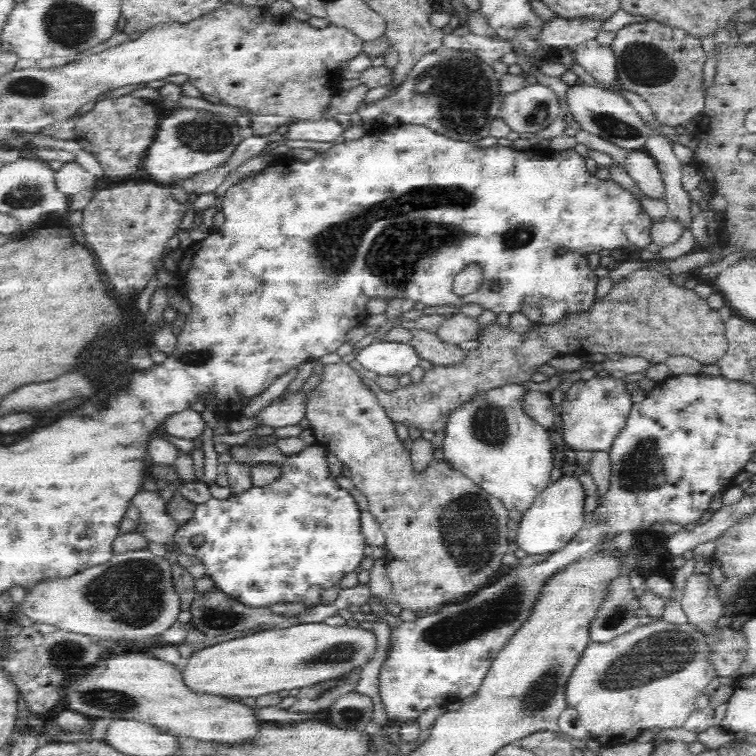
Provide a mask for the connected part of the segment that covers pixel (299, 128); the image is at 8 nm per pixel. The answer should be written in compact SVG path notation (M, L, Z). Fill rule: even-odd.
M335 118L300 121L288 124L284 138L288 140L310 140L310 142L332 142L342 135L344 128Z

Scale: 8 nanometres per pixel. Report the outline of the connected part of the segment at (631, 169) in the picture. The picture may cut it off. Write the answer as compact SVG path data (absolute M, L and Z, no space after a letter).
M640 150L630 151L623 166L643 194L652 200L666 201L666 185L655 160Z

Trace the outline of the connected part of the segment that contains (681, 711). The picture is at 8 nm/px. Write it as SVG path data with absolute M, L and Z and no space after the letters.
M665 620L640 625L604 644L589 642L566 679L566 704L578 711L579 720L590 732L591 739L597 739L601 745L632 742L645 730L654 728L683 728L695 709L697 698L704 694L704 689L715 677L707 661L710 643L692 625L676 625Z

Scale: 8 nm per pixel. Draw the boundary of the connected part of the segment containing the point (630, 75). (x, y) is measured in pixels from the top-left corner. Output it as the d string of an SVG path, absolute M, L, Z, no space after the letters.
M645 21L617 30L610 45L617 61L617 86L636 92L648 104L660 126L685 127L703 115L707 59L701 41L683 30L675 30L656 21Z

